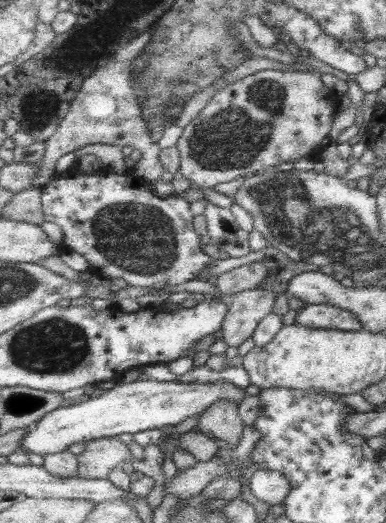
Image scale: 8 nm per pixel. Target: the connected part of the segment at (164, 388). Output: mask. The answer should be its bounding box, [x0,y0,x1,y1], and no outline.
[21,380,247,458]

